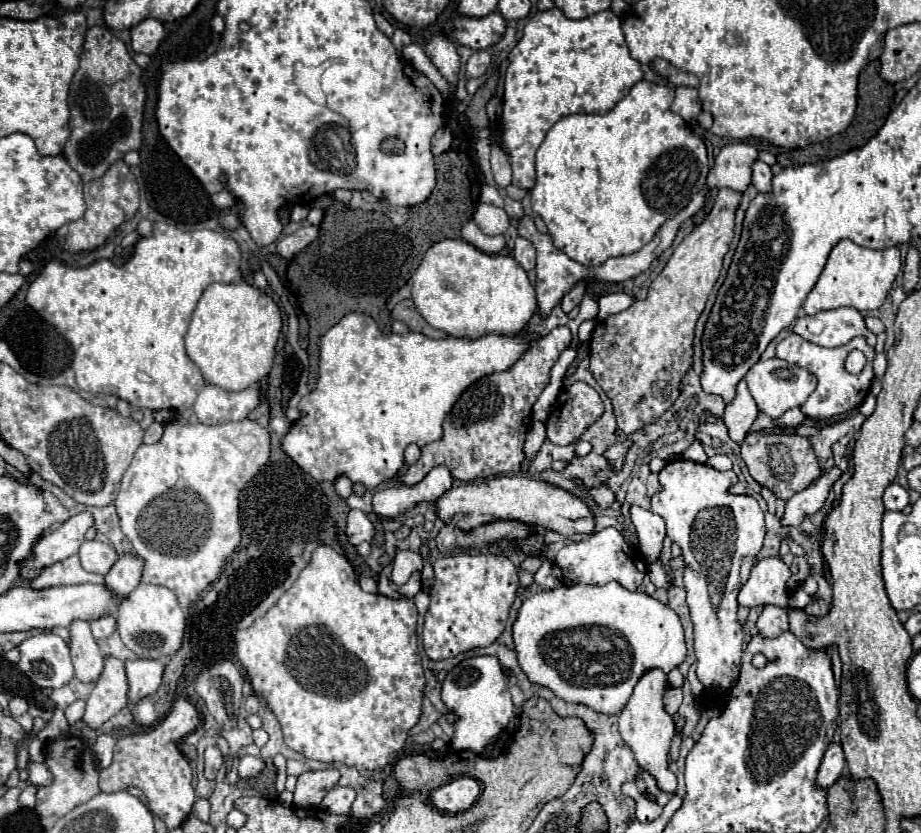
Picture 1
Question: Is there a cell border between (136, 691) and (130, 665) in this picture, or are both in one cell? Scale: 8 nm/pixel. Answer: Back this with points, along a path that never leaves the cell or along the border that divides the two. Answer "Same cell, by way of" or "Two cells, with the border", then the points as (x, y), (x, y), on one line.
Same cell, by way of (134, 678)

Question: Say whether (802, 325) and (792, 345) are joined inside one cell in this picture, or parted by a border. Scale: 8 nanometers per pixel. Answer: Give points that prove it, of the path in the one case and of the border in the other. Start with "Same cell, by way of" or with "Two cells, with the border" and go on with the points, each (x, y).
Two cells, with the border (792, 331), (811, 343), (829, 349), (848, 344), (853, 338), (859, 336), (866, 338), (868, 346), (876, 348)

